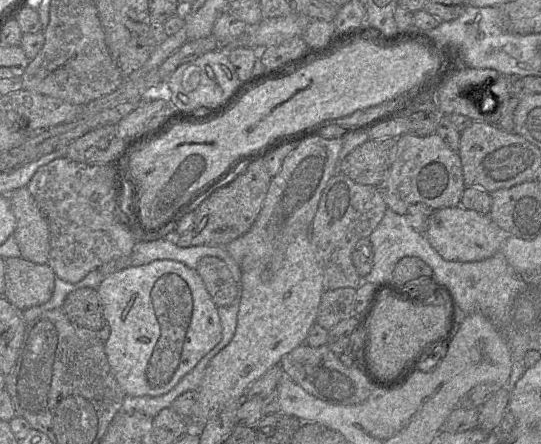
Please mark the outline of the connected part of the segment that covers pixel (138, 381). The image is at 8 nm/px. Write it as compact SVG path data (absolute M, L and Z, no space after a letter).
M156 260L141 266L130 266L105 276L96 290L103 306L106 324L110 327L110 336L105 342L105 353L113 375L126 396L157 397L168 393L208 352L210 352L220 342L222 338L218 307L207 292L197 271L188 268L183 263L173 260Z

